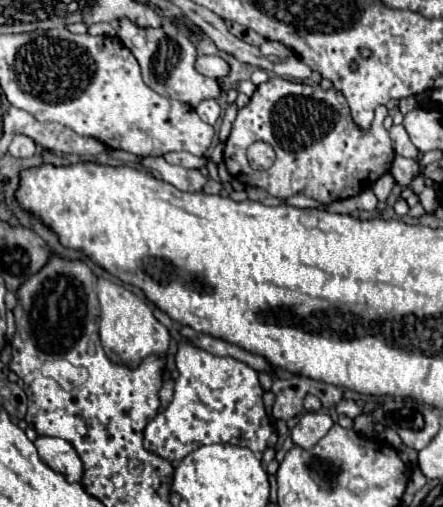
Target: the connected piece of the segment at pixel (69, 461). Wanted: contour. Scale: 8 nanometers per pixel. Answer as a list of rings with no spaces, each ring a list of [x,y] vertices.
[[[39,435],[33,443],[45,465],[49,465],[57,473],[65,473],[65,477],[71,483],[81,481],[81,471],[83,471],[81,459],[79,459],[77,451],[73,451],[73,447],[65,439]]]

